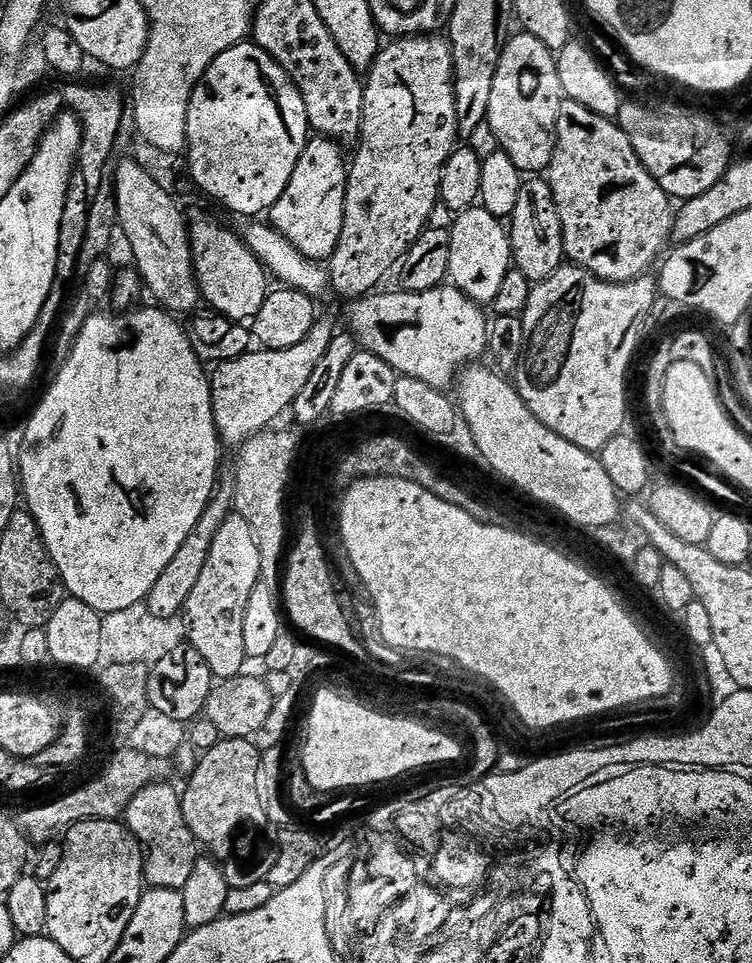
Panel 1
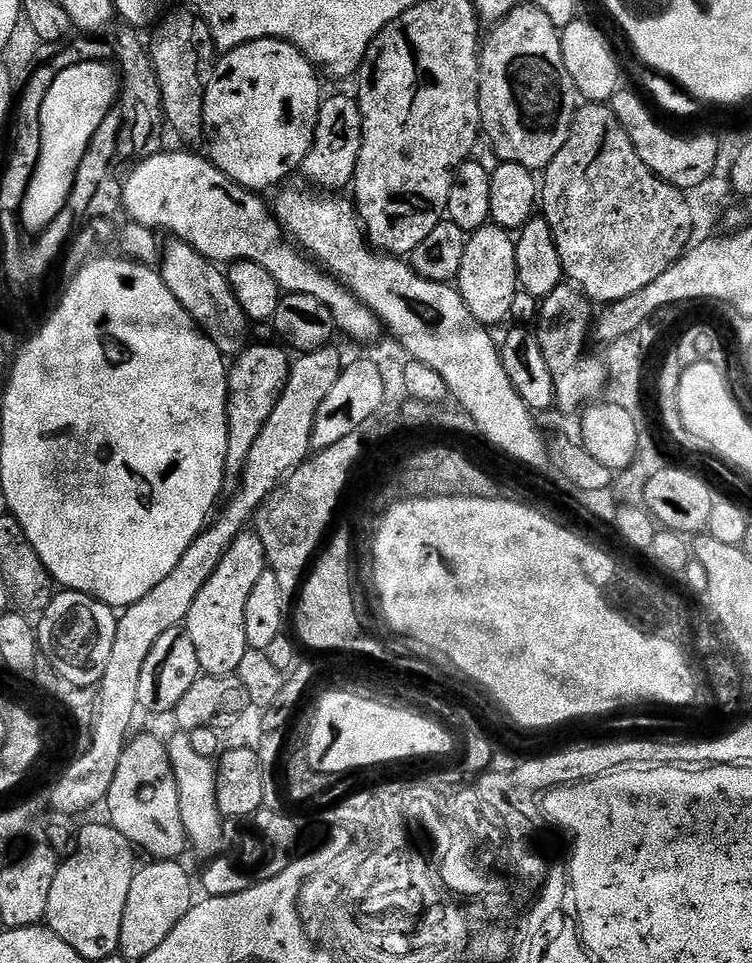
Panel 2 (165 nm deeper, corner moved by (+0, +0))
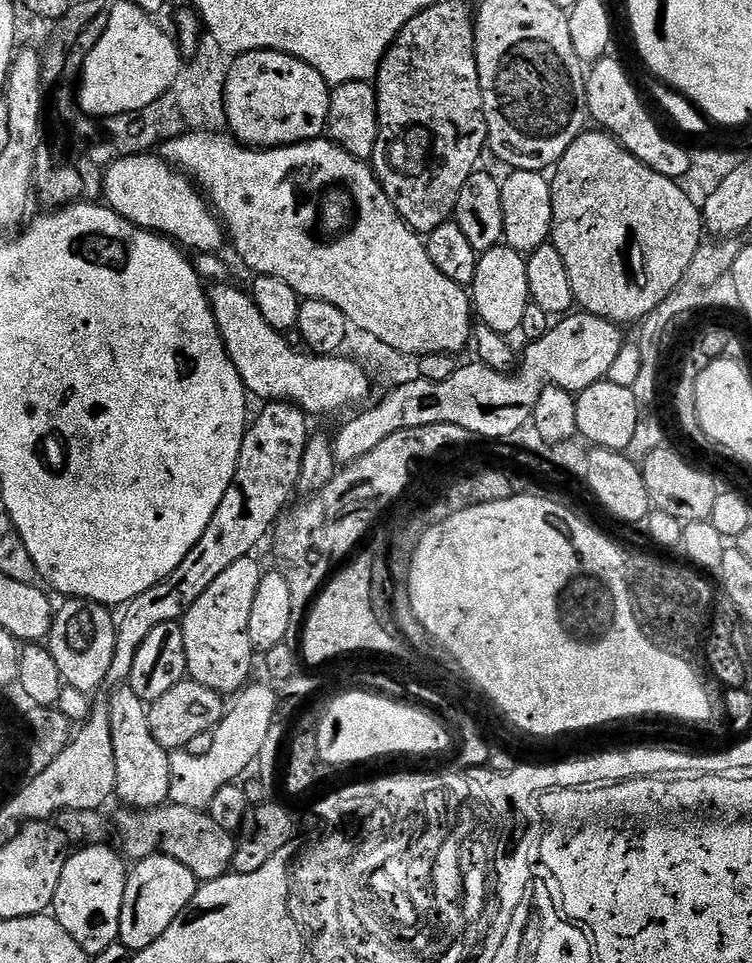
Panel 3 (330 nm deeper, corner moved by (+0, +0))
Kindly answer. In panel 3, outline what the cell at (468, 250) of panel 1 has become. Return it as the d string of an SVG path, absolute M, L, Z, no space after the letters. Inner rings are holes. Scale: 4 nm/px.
M503 242L479 253L478 257L477 270L470 285L470 299L475 315L479 323L490 326L490 330L515 333L522 322L522 314L526 314L526 306L530 303L526 282L527 259Z

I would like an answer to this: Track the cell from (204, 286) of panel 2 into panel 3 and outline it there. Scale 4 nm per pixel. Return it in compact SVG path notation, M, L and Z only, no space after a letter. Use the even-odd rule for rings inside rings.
M228 282L213 283L208 300L212 303L212 313L230 354L230 362L234 362L234 370L238 370L245 389L253 397L261 396L264 402L294 404L313 417L323 412L336 412L347 404L367 398L368 376L355 359L344 354L295 352L288 345L289 337L274 330L274 326L262 318L262 310L258 310L251 295L245 289L243 292L230 285Z

